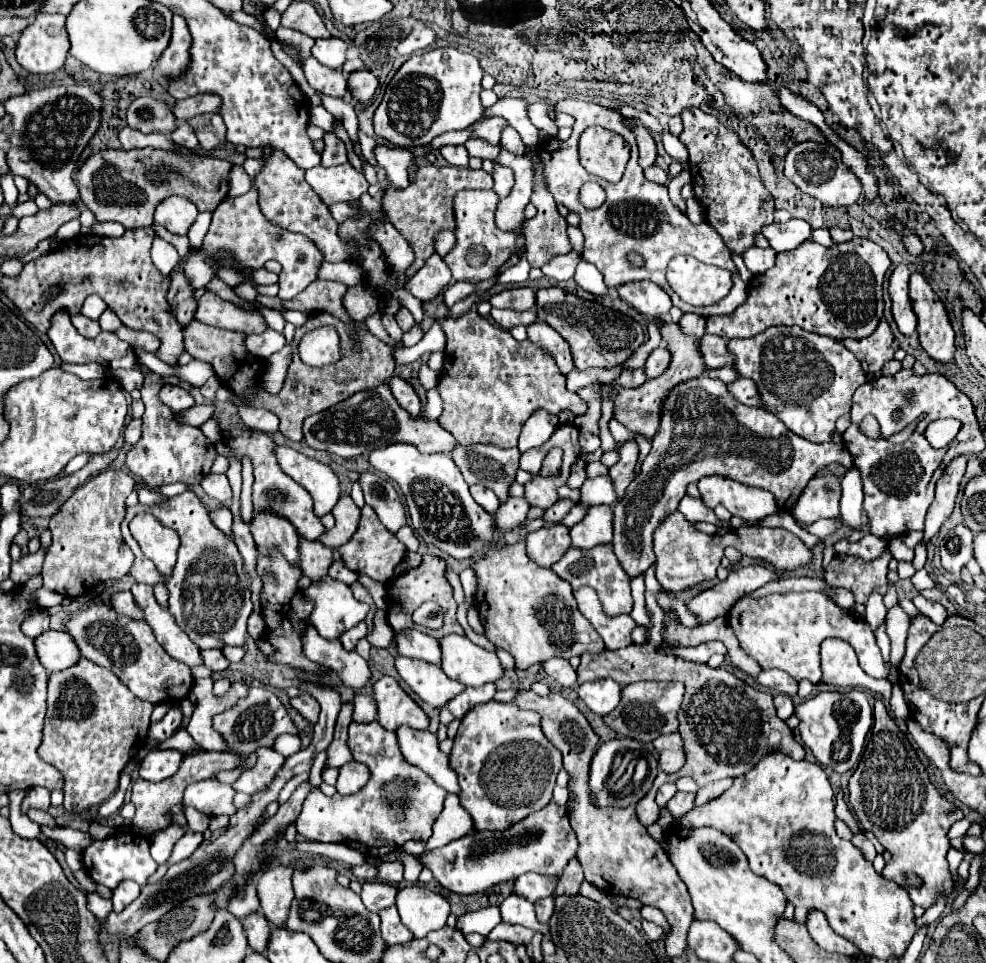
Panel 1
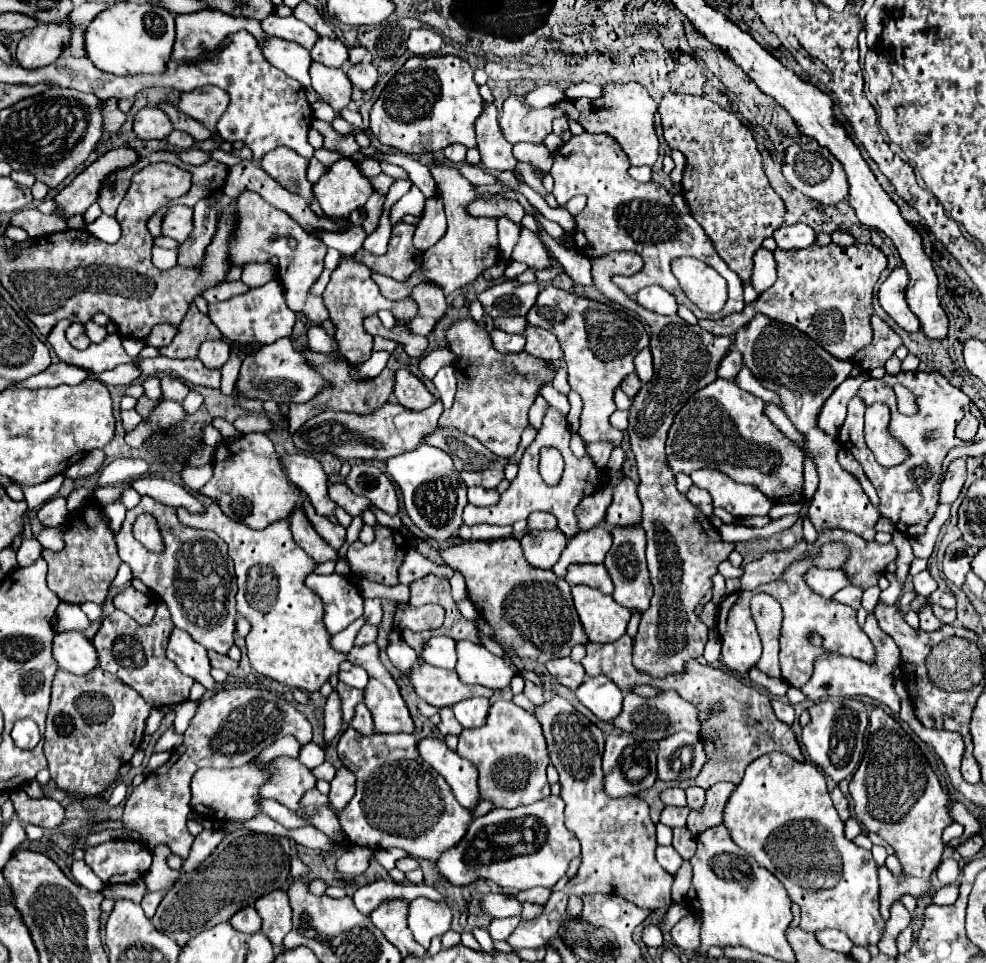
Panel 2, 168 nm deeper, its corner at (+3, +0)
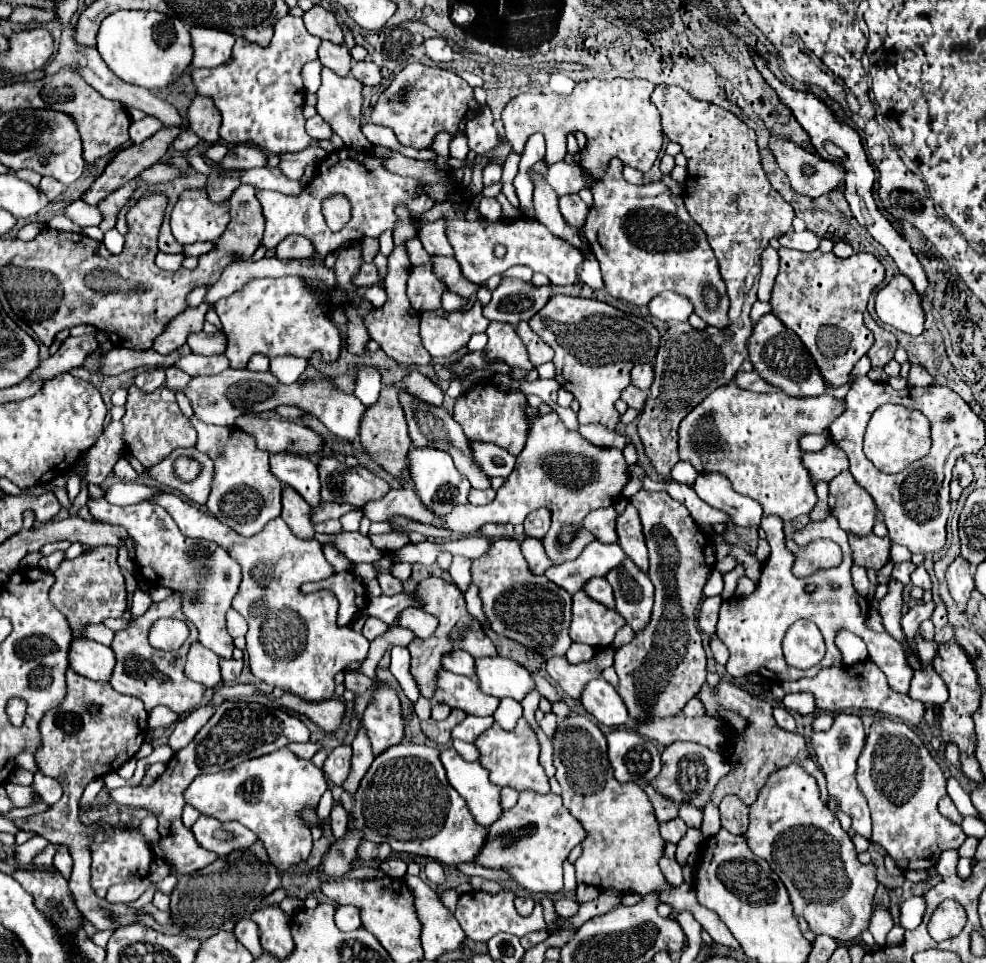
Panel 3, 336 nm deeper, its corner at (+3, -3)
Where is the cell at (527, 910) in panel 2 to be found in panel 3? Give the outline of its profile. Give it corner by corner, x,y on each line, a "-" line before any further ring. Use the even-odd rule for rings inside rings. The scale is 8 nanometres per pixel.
518,895
516,897
516,909
518,909
518,913
520,915
532,915
532,909
534,909
534,899
532,897
528,897
528,895

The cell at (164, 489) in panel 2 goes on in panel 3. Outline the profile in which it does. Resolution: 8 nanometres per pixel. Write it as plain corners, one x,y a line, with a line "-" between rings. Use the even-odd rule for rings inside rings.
114,483
114,485
110,485
110,489
106,489
104,497
110,505
134,505
156,493
160,493
160,491
140,485
140,483

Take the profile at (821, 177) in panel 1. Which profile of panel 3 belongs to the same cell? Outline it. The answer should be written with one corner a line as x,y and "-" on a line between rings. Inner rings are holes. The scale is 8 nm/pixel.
774,137
774,141
770,143
770,151
778,167
788,175
790,185
800,195
828,195
832,189
844,183
846,171
840,163
824,161
822,157
808,153
806,149
784,137

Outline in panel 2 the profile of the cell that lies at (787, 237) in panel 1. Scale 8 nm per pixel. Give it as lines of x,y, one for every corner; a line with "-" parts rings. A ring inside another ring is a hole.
798,222
792,226
786,226
786,224
780,226
774,232
774,240
780,250
798,250
814,244
816,238
814,238
814,230
808,224

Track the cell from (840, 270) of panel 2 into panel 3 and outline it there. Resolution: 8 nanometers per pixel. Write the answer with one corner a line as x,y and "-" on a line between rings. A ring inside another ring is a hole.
780,247
778,255
780,255
780,273
776,277
776,285
770,299
772,313
800,337
800,341
816,361
820,375
828,383
828,387
840,387
848,383
852,367
862,355
868,353
868,349
874,343
874,335
864,325
862,315
866,311
870,293
874,291
874,287
878,287
878,283
884,281
882,263
872,253
856,253
848,259
840,259
834,253
822,253
820,249
814,253
802,253

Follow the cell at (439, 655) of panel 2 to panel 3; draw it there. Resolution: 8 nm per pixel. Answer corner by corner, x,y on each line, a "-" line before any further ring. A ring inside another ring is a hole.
454,651
450,655
446,655
446,659
442,659
444,669
458,673
458,675
466,675
470,679
476,679
476,671
474,671
474,657
470,657
466,651

